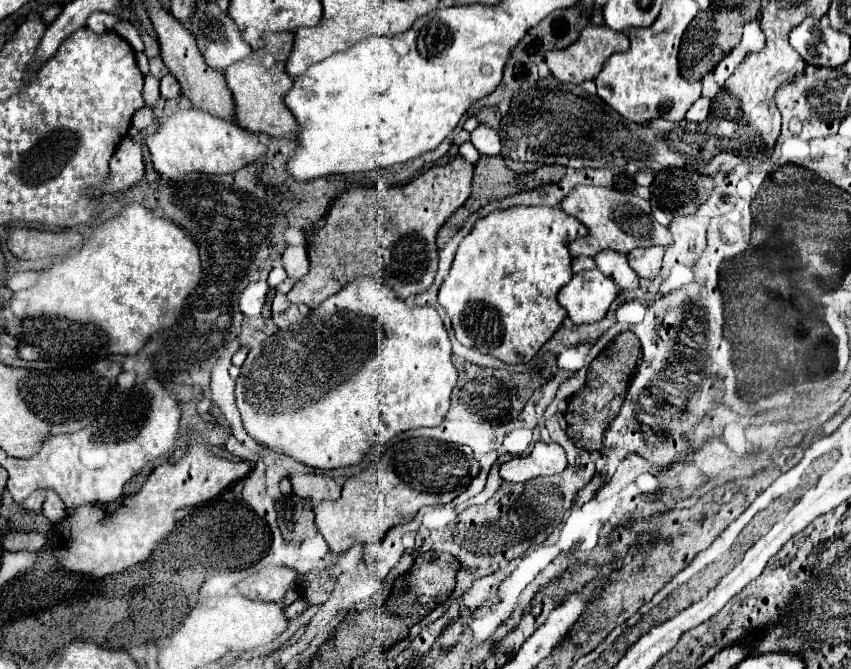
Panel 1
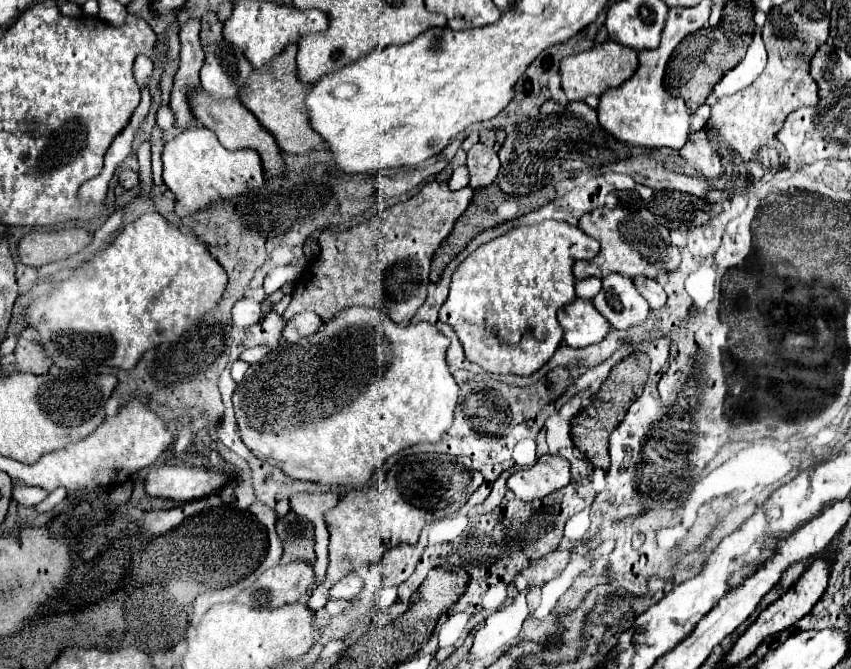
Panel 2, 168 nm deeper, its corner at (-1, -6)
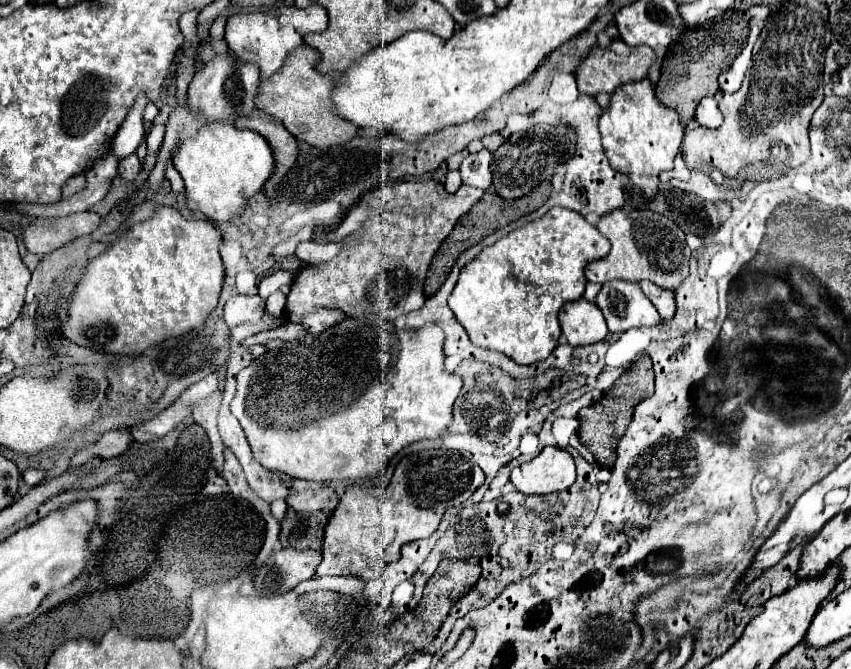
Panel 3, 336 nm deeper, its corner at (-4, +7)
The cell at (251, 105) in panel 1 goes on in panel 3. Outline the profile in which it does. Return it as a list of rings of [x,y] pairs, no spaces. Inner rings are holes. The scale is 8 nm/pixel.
[[[301,45],[287,57],[279,73],[275,73],[271,79],[261,81],[259,85],[259,97],[255,99],[255,105],[259,111],[273,115],[275,119],[283,121],[287,131],[295,135],[299,141],[309,143],[311,147],[327,149],[333,145],[341,145],[351,141],[361,129],[353,125],[347,119],[341,119],[335,113],[331,93],[335,89],[335,83],[331,77],[323,77],[315,65],[319,61],[319,53],[307,45]]]

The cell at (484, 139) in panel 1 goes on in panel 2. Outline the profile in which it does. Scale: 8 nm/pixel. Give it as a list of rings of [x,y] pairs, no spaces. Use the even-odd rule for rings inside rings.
[[[478,142],[470,148],[468,152],[468,168],[470,168],[470,188],[472,190],[478,190],[478,188],[484,188],[488,184],[494,182],[494,178],[498,176],[498,170],[500,170],[500,160],[498,160],[498,154],[494,152],[494,148]]]

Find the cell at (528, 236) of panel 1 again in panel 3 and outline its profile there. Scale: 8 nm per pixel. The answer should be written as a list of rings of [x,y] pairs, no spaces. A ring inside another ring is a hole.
[[[553,207],[541,219],[509,233],[491,247],[485,247],[471,263],[467,263],[449,297],[449,307],[477,347],[503,353],[519,365],[543,361],[551,355],[561,337],[561,327],[557,321],[559,309],[565,303],[583,297],[587,283],[583,275],[585,265],[607,257],[609,251],[609,239],[605,239],[583,215],[563,207]]]

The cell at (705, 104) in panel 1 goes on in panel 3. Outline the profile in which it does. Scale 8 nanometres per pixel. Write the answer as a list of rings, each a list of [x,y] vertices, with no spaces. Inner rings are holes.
[[[705,97],[697,109],[695,109],[695,121],[699,125],[705,125],[705,127],[711,127],[711,129],[717,129],[721,123],[723,123],[723,115],[717,107],[717,101],[713,97]]]

